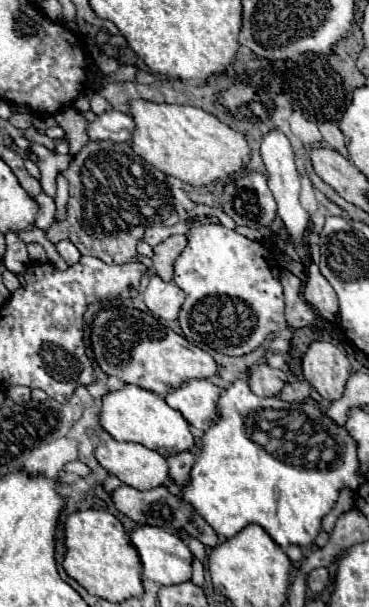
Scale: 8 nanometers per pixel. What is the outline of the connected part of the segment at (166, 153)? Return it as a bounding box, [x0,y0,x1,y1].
[130,100,250,186]

